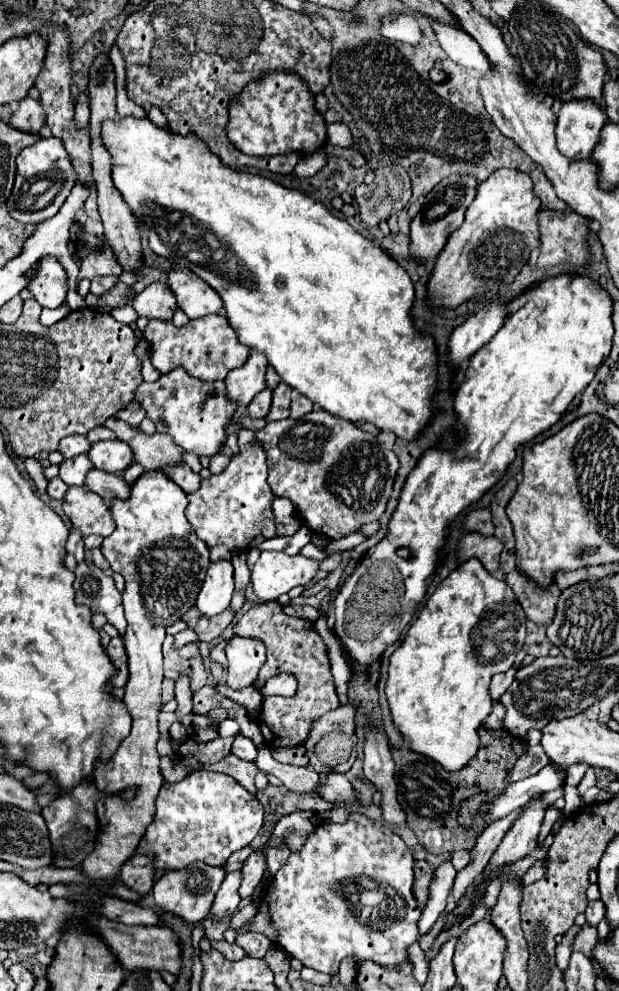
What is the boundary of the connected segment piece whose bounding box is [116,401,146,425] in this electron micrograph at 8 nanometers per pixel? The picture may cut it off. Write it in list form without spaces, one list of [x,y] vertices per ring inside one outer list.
[[[132,401],[122,413],[118,413],[116,417],[120,417],[122,421],[130,423],[130,425],[140,425],[141,421],[146,417],[145,410],[136,402]]]

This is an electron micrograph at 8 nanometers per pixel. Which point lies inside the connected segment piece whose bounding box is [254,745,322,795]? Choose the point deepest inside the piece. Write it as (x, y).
(301, 780)

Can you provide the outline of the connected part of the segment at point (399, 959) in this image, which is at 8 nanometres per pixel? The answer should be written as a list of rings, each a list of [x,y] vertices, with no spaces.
[[[358,811],[350,813],[348,821],[346,823],[320,823],[316,827],[314,833],[308,835],[306,843],[302,849],[298,851],[292,851],[290,857],[288,857],[288,863],[282,865],[278,869],[278,873],[272,877],[272,883],[266,891],[266,897],[264,897],[264,903],[260,903],[258,907],[258,913],[256,917],[252,919],[250,925],[244,925],[240,927],[238,935],[244,935],[244,933],[262,933],[266,935],[274,945],[282,947],[290,957],[296,957],[304,963],[304,967],[310,967],[310,969],[316,969],[320,973],[328,973],[328,975],[336,975],[338,973],[338,967],[340,963],[346,959],[346,957],[358,957],[358,959],[368,959],[368,961],[374,961],[378,963],[380,967],[386,967],[386,969],[392,969],[392,971],[398,971],[402,975],[412,975],[412,961],[410,961],[410,955],[408,955],[408,947],[412,943],[418,941],[418,919],[422,917],[422,905],[416,901],[414,893],[412,893],[412,885],[414,885],[414,857],[412,853],[408,851],[408,847],[404,845],[404,841],[382,821],[374,821]]]

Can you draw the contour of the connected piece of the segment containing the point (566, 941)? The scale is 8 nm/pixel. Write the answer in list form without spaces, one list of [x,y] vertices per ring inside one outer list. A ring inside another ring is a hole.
[[[574,925],[566,935],[564,935],[564,939],[562,939],[562,943],[560,945],[556,945],[556,965],[560,967],[560,971],[564,971],[566,967],[568,967],[568,959],[570,959],[570,945],[572,945],[572,939],[574,939],[574,935],[578,933],[578,925]]]

